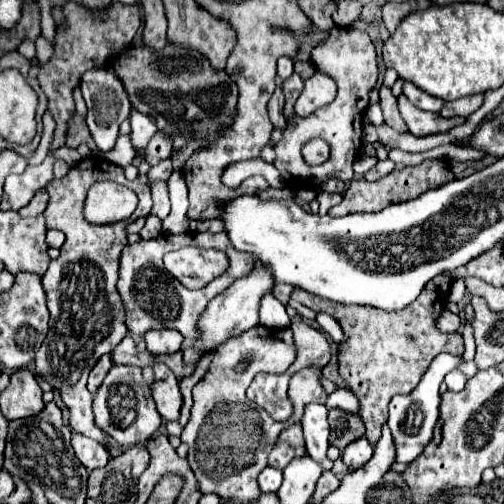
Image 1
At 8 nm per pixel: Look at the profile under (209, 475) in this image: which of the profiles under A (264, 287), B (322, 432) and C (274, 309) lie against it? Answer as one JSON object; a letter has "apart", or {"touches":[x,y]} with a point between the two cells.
{"A":{"touches":[236,335]},"B":{"touches":[307,406]},"C":{"touches":[273,328]}}

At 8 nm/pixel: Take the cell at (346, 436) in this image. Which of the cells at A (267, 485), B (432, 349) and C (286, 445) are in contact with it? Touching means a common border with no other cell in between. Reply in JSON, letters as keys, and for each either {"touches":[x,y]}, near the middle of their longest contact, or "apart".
{"A":"apart","B":{"touches":[364,424]},"C":"apart"}

